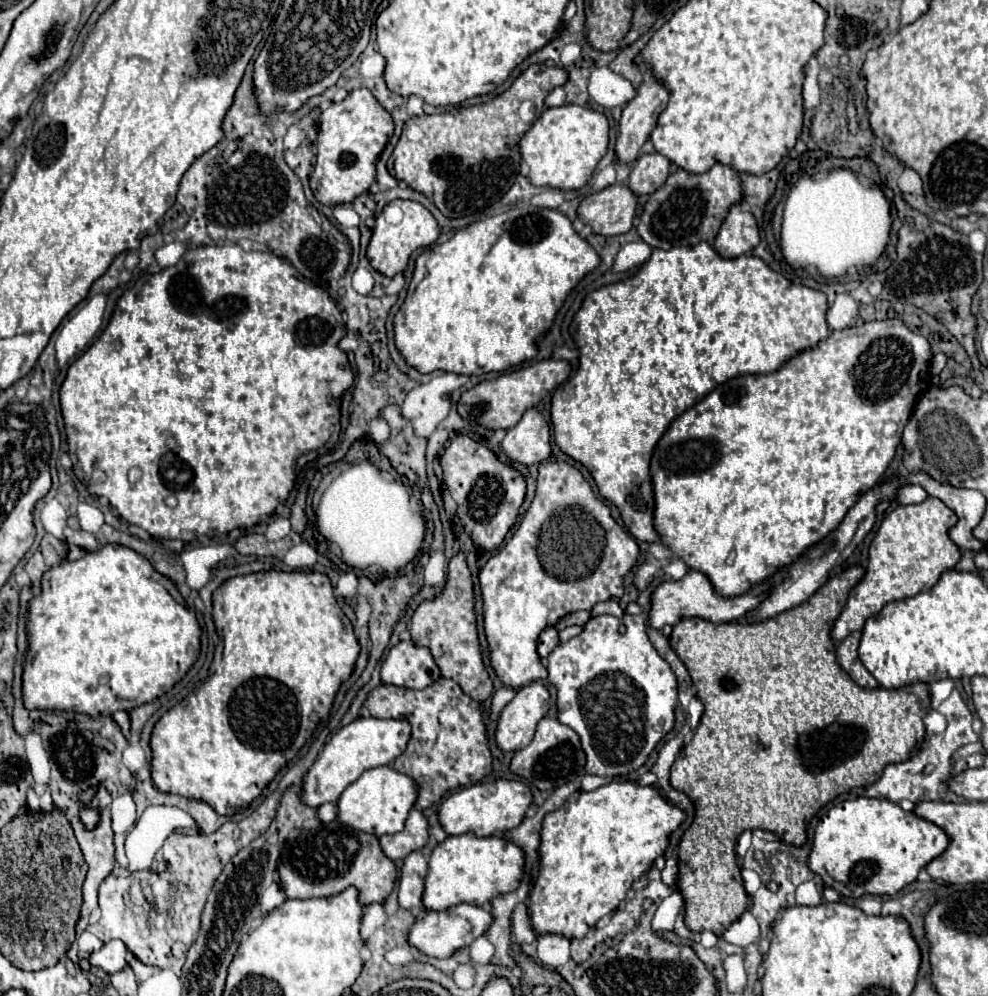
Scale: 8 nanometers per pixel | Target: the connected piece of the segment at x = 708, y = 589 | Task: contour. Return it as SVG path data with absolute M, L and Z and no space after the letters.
M689 571L683 579L679 581L663 581L655 587L653 595L651 595L651 611L649 611L649 623L653 629L663 629L665 625L675 625L681 617L701 617L707 619L711 623L731 623L731 621L739 621L745 617L747 611L755 609L761 599L765 599L767 593L761 595L753 595L753 593L745 593L739 597L719 597L709 579L699 573L699 571Z

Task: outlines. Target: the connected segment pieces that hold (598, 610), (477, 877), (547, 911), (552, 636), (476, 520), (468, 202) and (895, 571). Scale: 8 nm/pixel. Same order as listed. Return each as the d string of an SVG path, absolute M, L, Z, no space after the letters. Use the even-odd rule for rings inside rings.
M610 599L608 601L596 604L592 609L591 613L592 616L607 614L616 617L622 617L624 615L624 610L619 606L619 604L615 600Z
M447 837L433 849L429 857L429 871L425 875L423 889L423 907L427 911L443 911L459 903L485 907L493 897L517 889L521 877L523 851L515 843L505 841L503 837Z
M617 781L617 783L609 783L609 785L603 785L595 791L583 791L579 797L575 799L567 799L559 809L555 809L553 813L549 813L545 819L543 819L543 829L541 829L541 845L539 845L539 875L533 883L533 889L529 893L529 919L531 919L531 925L533 925L533 931L539 935L539 933L559 933L561 937L567 937L567 939L579 939L579 937L585 937L587 931L591 927L595 927L595 923L613 913L617 909L617 905L625 899L625 893L631 891L631 885L633 881L637 881L647 869L651 869L655 857L663 855L667 843L669 843L669 835L683 823L685 819L685 813L675 807L673 803L669 803L657 789L653 787L641 787L639 783L635 781Z
M551 627L551 629L545 629L541 635L539 635L539 641L537 641L537 651L541 657L547 657L553 649L557 647L557 629Z
M457 435L451 439L441 457L441 467L445 485L457 503L457 517L475 547L481 551L497 549L513 527L525 499L525 479L521 473L501 463L491 449L469 435Z
M531 65L507 91L487 103L459 107L441 115L407 119L393 151L393 177L397 181L405 181L411 189L423 193L425 197L433 197L433 203L445 217L467 217L491 207L509 191L519 173L521 157L515 145L531 127L531 123L525 123L519 117L519 105L525 99L531 99L541 111L547 93L565 81L567 71L563 67L549 67L535 73L535 65ZM503 135L505 147L499 151Z
M927 497L925 501L917 503L917 505L899 505L895 507L881 523L881 527L877 529L873 541L871 541L871 547L869 547L869 563L867 563L867 569L865 569L865 575L863 579L851 589L851 595L847 597L847 603L841 611L841 615L837 617L835 625L833 625L833 631L831 631L831 637L835 643L843 641L851 631L861 631L865 621L879 613L881 607L885 603L891 603L891 601L899 601L899 599L907 599L907 597L913 597L917 593L921 593L923 589L929 591L937 579L941 577L941 573L945 569L953 569L955 563L959 561L959 547L949 539L947 531L949 527L953 527L957 523L957 515L941 501L941 499L935 499L935 497Z

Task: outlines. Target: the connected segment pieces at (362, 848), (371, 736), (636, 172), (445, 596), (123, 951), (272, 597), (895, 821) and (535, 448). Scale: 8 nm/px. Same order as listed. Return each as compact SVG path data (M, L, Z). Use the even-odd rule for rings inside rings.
M341 821L313 823L297 829L281 849L279 885L287 899L331 897L353 885L359 891L359 903L383 903L397 877L395 863L385 857L375 835L355 831Z
M359 717L353 723L345 725L331 737L331 741L317 755L315 763L303 777L301 783L301 801L309 807L319 807L323 803L333 803L345 791L347 785L359 779L359 775L371 767L389 765L395 757L405 751L405 745L411 737L411 727L407 721L399 719L375 719L375 717Z
M651 153L651 155L639 155L635 165L631 167L629 175L629 189L635 195L651 195L655 193L669 175L669 159Z
M457 553L449 561L447 569L447 583L439 595L433 599L425 599L411 615L411 641L419 647L427 647L441 671L441 677L453 679L461 685L461 689L473 697L475 701L483 703L493 693L493 683L485 671L479 641L477 641L477 621L473 613L473 581L469 567L465 563L465 555Z
M113 939L103 943L103 947L99 951L93 951L89 957L89 963L95 967L101 967L107 973L117 973L125 967L125 955L127 955L127 947L123 945L123 941Z
M259 571L259 573L247 573L247 575L227 579L213 593L213 619L215 619L217 635L223 639L223 667L217 669L213 675L209 675L185 701L171 707L155 723L153 733L151 733L151 781L157 789L161 789L165 793L175 793L175 795L183 795L189 799L199 799L199 801L211 805L219 815L231 817L231 815L243 811L245 807L249 807L249 803L261 795L261 791L277 775L277 771L281 767L285 767L289 759L293 759L297 755L297 751L311 737L311 733L317 725L311 721L311 715L317 713L317 717L321 717L321 719L325 719L329 715L333 697L335 697L341 681L345 681L353 673L353 665L359 655L359 643L353 633L351 621L337 605L329 577L323 573L315 573L315 571L289 571L289 573Z
M857 797L833 805L817 823L813 833L811 853L807 857L807 867L823 879L823 883L835 889L843 897L863 897L863 895L895 895L905 885L917 879L917 873L935 857L939 857L949 845L949 837L937 825L917 817L915 813L903 811L897 803L887 799Z
M527 409L521 421L507 429L501 449L511 461L523 465L537 465L551 455L549 425L537 409Z

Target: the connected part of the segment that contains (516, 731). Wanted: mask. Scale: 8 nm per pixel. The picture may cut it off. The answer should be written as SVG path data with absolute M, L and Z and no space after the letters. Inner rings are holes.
M529 683L517 689L517 695L499 715L495 743L503 753L519 751L531 743L537 723L549 709L549 691L541 683Z

